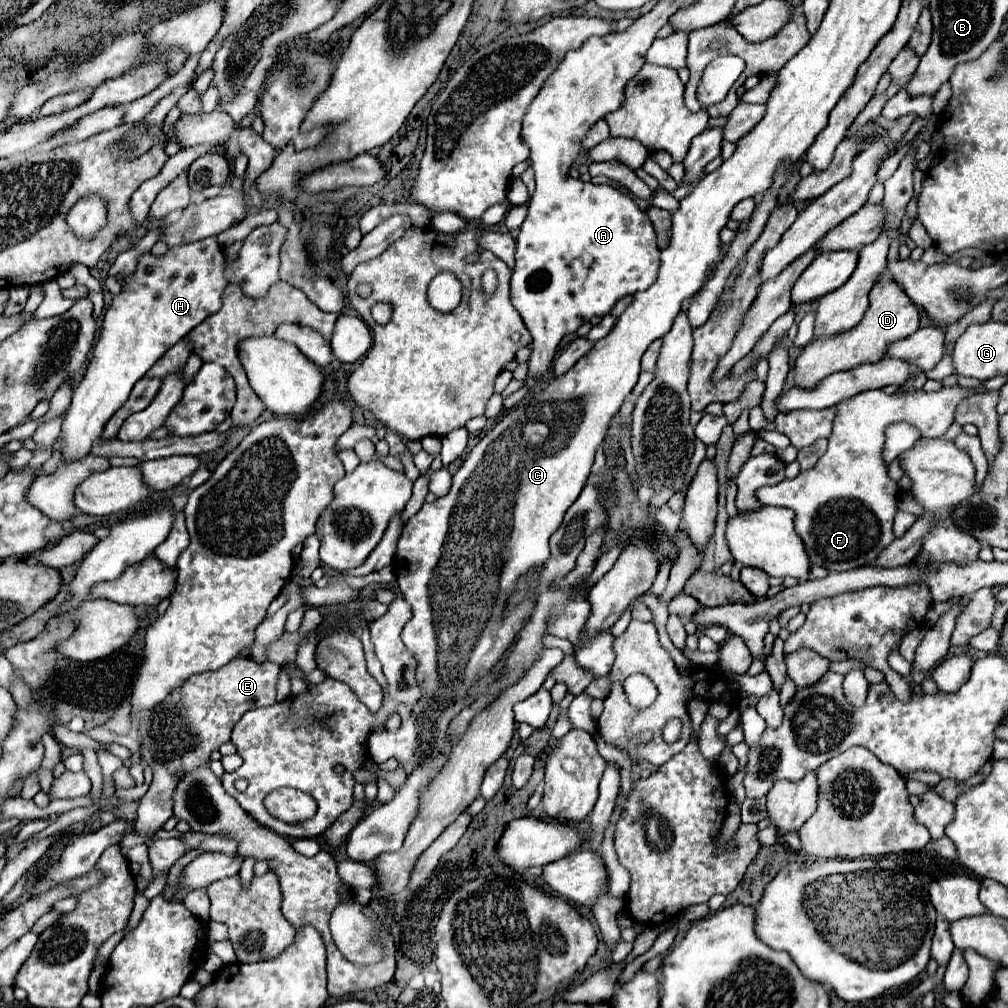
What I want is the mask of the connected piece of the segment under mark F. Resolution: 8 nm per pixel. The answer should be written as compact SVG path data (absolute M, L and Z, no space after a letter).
M943 386L935 392L909 392L909 394L885 394L883 390L867 390L861 394L855 394L853 398L847 398L835 406L837 416L833 420L833 432L829 436L829 448L827 452L819 458L817 466L813 470L801 472L793 480L783 480L775 486L761 488L757 492L759 502L767 506L783 506L795 510L795 530L803 538L807 554L813 564L825 566L827 570L843 572L843 570L853 570L859 566L869 564L871 560L877 558L879 550L883 546L891 544L895 540L893 536L893 516L897 512L897 496L899 488L897 484L889 478L887 466L881 460L881 448L883 448L883 430L891 422L911 422L921 430L923 438L939 438L947 432L947 428L955 420L957 406L961 400L969 398L975 394L975 388L963 388L963 386Z

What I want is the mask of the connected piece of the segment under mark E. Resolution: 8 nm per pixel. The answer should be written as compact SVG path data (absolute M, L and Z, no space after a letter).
M239 656L215 672L193 674L159 706L139 714L137 732L141 740L141 758L153 768L153 782L141 798L135 820L137 832L147 838L145 844L155 840L155 832L173 816L171 800L179 780L187 772L211 762L211 752L231 740L235 724L247 710L275 704L275 682L279 670L281 666L273 662L259 664L253 658Z

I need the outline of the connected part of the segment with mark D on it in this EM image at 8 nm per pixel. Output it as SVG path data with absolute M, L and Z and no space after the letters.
M877 282L869 292L869 308L863 320L859 322L859 326L831 340L817 338L803 348L801 356L795 360L793 386L799 386L803 390L813 390L823 378L827 378L833 372L851 370L867 362L879 362L887 354L887 344L911 336L917 328L919 328L919 310L907 298L903 288L897 282Z

